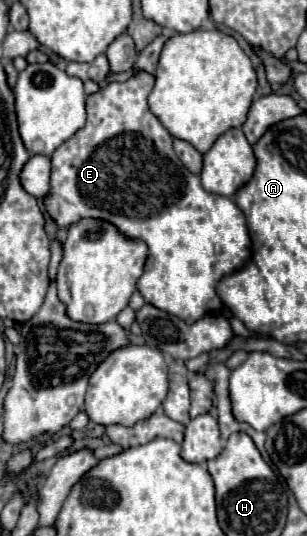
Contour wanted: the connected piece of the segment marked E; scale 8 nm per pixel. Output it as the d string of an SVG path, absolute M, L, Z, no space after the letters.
M138 72L126 82L110 82L100 92L88 96L86 126L52 154L52 190L44 204L58 226L70 226L80 218L104 218L116 224L122 234L144 240L148 246L146 276L138 280L137 290L148 304L192 324L206 314L222 310L216 284L222 276L246 266L252 256L252 240L248 236L246 218L236 202L228 196L206 192L200 178L174 154L170 132L148 108L148 94L152 88L154 76Z

